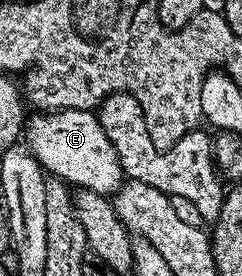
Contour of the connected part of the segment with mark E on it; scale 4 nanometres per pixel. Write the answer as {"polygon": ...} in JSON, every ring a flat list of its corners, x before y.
{"polygon":[[68,107,65,111,36,113,26,123,26,144,49,176,63,179,75,188,111,196,122,182,120,158,95,110]]}

